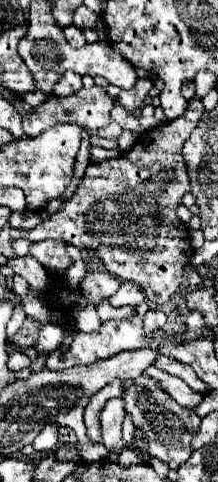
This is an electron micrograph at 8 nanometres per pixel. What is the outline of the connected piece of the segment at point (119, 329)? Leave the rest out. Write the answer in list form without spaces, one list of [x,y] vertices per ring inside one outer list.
[[[139,315],[131,317],[131,319],[119,319],[119,321],[105,321],[101,325],[99,331],[95,333],[75,333],[75,339],[71,341],[67,353],[63,351],[53,351],[46,359],[45,366],[52,371],[58,371],[75,367],[75,365],[91,365],[95,361],[101,361],[101,359],[107,359],[107,357],[113,357],[115,353],[121,353],[121,351],[131,351],[131,349],[141,349],[145,345],[149,345],[153,339],[161,339],[163,337],[163,331],[155,331],[151,337],[145,337],[143,335],[143,319]]]

